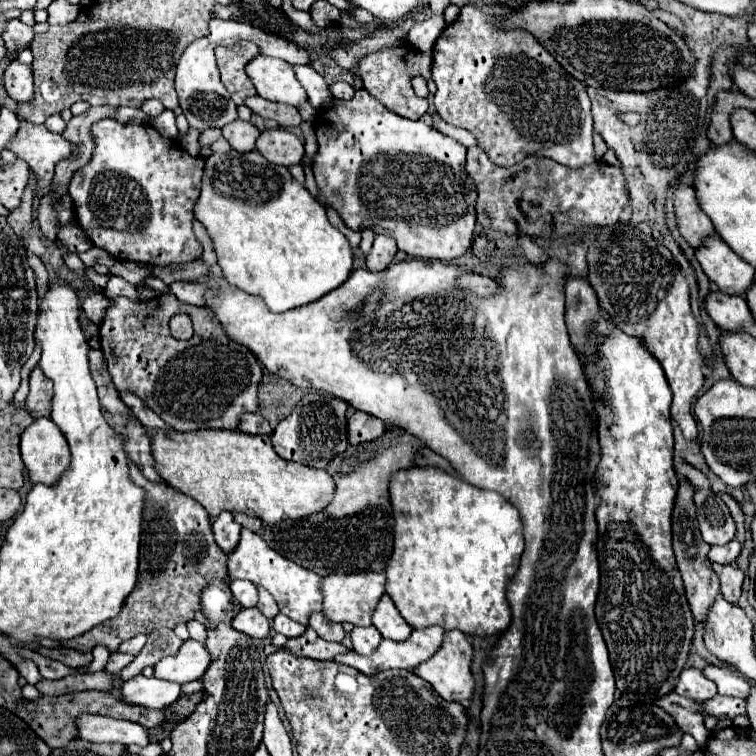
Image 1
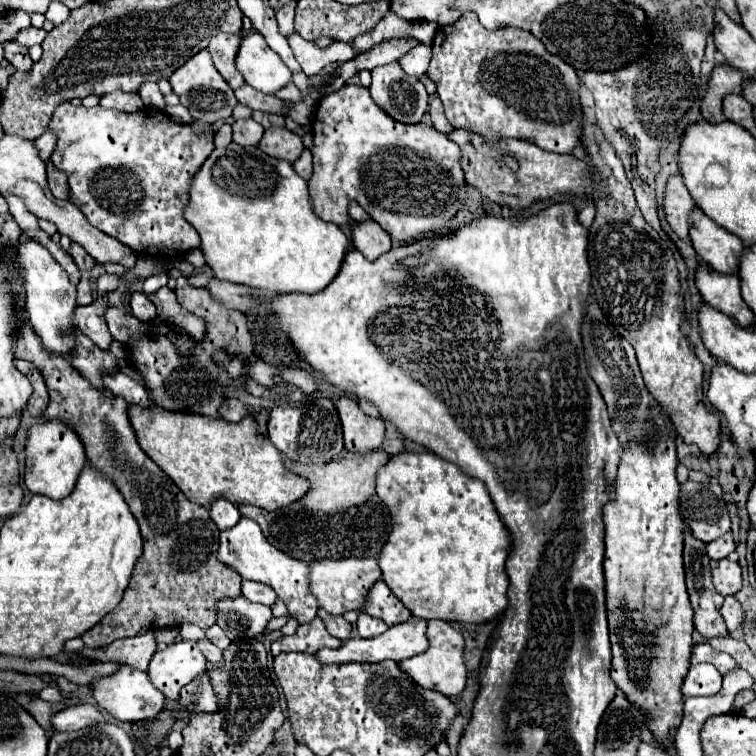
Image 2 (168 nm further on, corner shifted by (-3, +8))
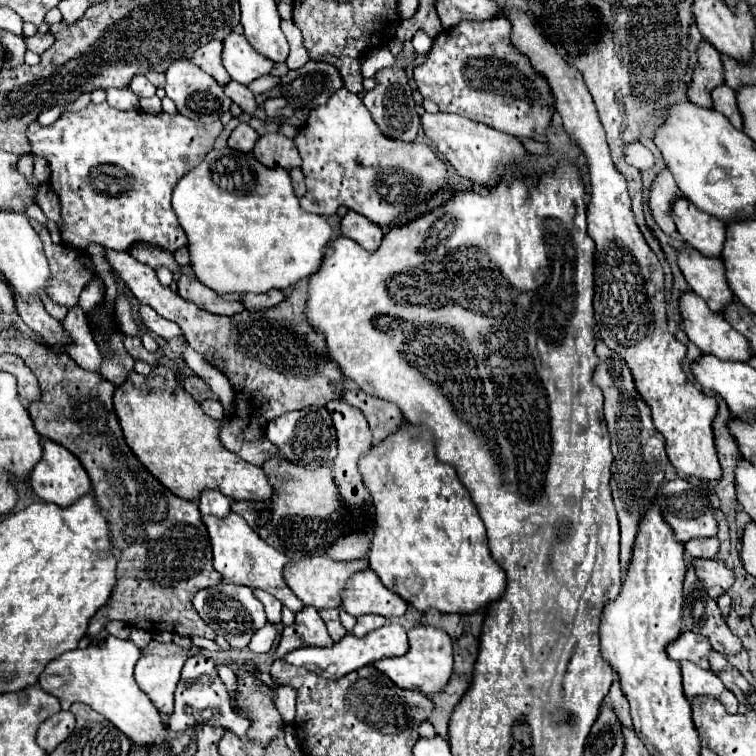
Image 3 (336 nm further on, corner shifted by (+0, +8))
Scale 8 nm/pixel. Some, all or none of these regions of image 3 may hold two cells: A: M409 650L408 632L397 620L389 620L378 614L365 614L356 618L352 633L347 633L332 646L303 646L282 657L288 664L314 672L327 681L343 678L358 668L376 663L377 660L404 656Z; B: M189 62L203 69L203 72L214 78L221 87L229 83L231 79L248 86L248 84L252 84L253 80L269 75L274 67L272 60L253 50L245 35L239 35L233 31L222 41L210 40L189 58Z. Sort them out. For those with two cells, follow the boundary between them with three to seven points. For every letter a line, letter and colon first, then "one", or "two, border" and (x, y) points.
A: two, border (389, 621), (361, 636), (351, 633)
B: two, border (222, 41), (220, 61), (231, 78)

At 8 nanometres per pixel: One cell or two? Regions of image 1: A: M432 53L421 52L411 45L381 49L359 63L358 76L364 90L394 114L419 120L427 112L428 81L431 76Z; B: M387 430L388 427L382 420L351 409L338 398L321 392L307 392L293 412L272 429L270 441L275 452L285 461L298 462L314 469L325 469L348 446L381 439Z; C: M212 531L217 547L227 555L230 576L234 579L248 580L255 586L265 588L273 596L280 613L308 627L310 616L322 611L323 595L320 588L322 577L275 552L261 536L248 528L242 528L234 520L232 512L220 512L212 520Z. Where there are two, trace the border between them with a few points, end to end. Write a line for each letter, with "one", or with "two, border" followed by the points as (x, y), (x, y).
A: two, border (428, 80), (420, 74), (415, 75), (410, 80), (412, 90), (417, 95), (425, 98)
B: two, border (351, 409), (347, 412), (345, 418), (346, 440), (350, 444)
C: two, border (242, 528), (234, 548), (227, 555)

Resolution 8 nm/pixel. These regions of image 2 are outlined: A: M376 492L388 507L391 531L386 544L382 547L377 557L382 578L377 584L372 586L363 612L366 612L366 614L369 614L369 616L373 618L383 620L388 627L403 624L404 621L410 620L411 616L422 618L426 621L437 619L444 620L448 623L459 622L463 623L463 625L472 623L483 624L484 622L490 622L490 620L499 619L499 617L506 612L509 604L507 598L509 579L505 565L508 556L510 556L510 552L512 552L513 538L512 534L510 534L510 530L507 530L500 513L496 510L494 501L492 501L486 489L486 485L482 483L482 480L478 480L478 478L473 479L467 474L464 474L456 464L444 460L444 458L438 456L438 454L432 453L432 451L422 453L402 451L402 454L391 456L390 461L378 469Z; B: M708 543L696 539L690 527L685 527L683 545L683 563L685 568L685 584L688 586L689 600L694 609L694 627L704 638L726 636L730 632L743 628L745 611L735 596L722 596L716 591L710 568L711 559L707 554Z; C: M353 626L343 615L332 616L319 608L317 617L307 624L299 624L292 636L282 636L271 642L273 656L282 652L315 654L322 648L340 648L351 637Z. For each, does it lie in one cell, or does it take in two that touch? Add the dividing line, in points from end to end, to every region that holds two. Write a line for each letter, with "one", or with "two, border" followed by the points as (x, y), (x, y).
A: two, border (381, 579), (397, 597), (412, 615)
B: two, border (725, 597), (719, 608), (719, 613), (728, 633)
C: two, border (317, 617), (323, 622), (325, 629), (331, 635), (338, 637), (342, 641)

